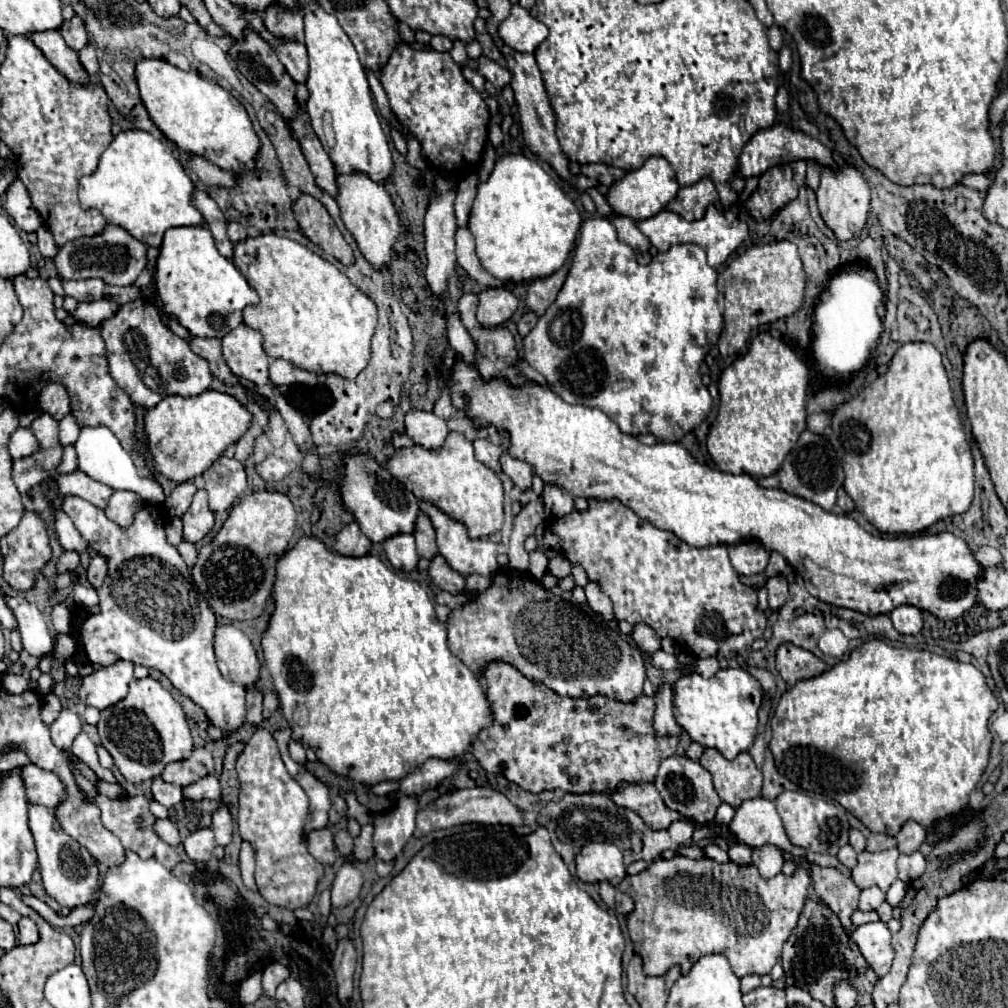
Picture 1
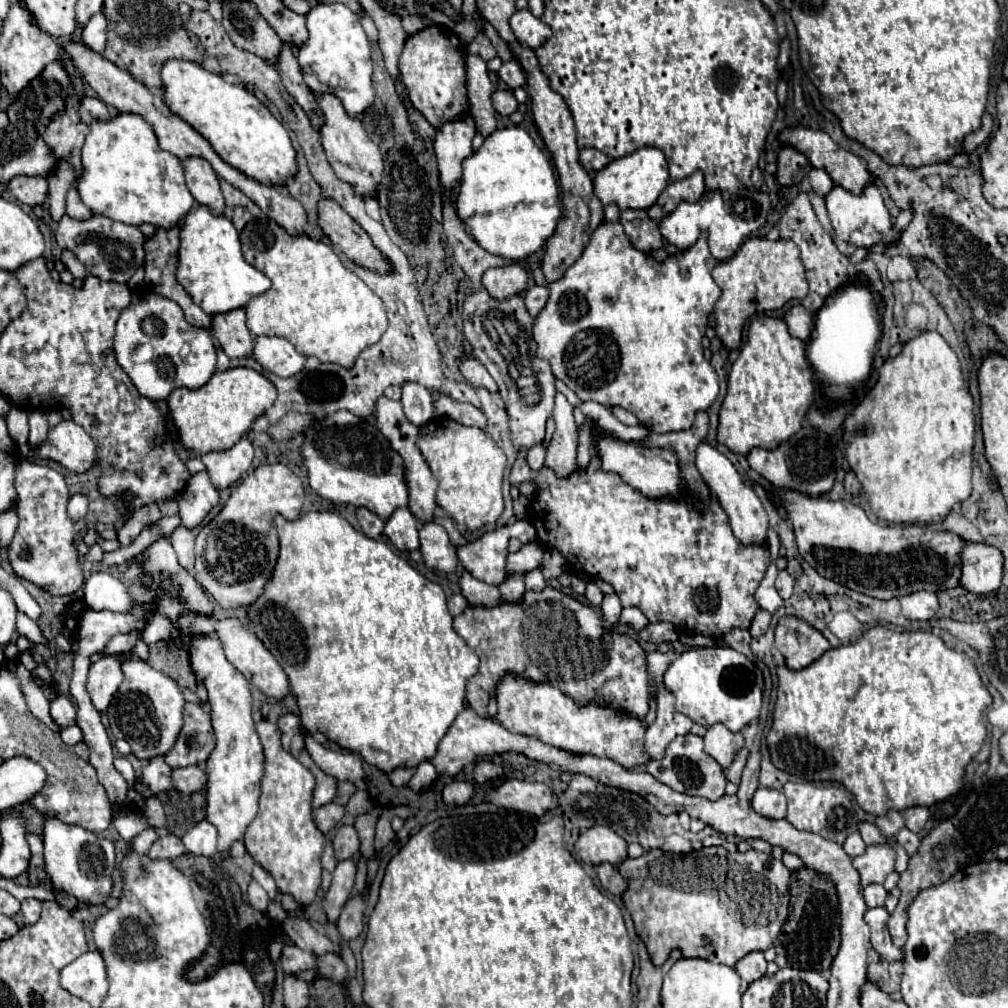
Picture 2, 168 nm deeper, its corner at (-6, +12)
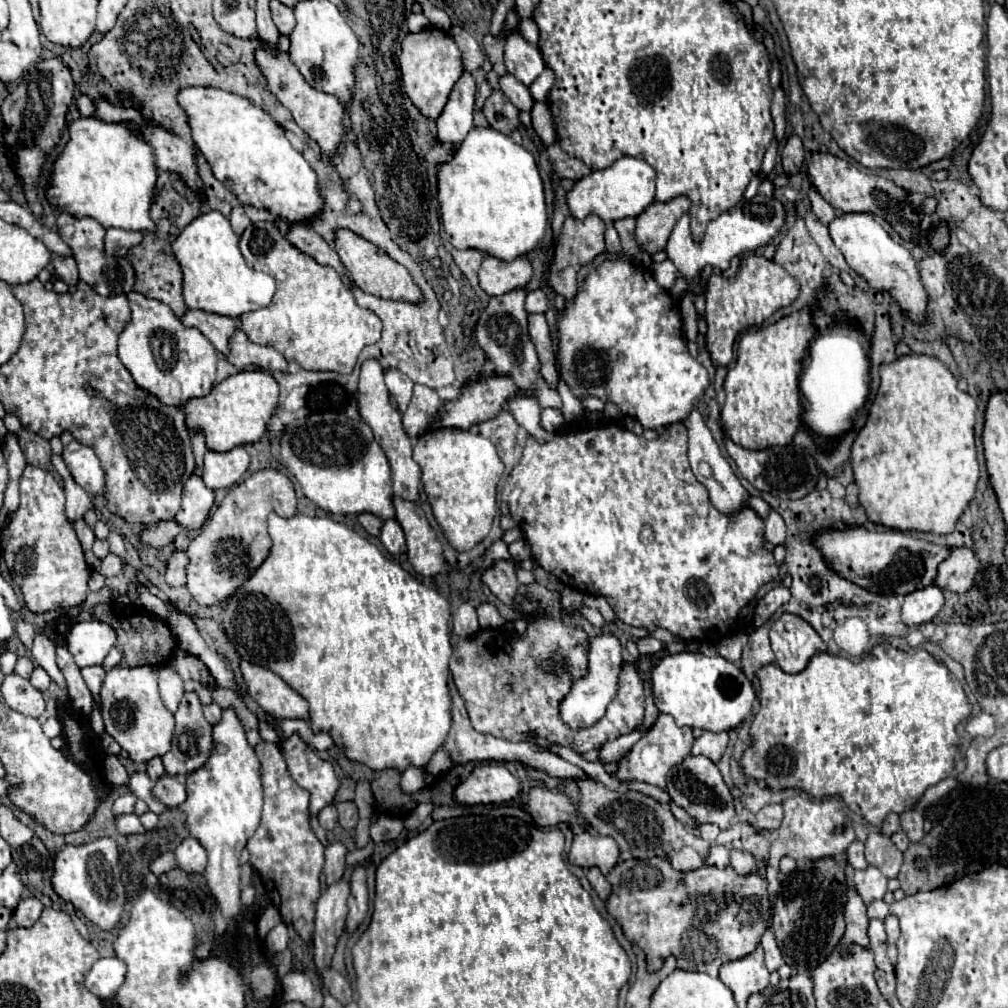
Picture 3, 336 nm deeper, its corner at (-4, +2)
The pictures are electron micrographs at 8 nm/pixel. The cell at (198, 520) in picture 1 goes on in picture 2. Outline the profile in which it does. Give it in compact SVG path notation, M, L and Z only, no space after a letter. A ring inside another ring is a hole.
M197 472L187 480L187 486L177 496L177 502L179 502L181 524L187 528L195 528L219 502L219 492L211 484L207 472Z

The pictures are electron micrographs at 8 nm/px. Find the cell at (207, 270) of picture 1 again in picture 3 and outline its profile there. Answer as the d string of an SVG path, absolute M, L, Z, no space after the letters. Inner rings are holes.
M215 210L197 216L173 242L173 254L183 270L183 296L191 310L205 310L229 318L267 306L277 290L269 274L255 272L245 264L239 250L239 236L231 230L229 220Z

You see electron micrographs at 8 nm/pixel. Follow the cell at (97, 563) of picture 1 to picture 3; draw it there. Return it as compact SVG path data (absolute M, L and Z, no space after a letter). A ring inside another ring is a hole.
M155 522L155 524L145 524L141 530L141 544L151 546L151 548L161 548L169 546L175 536L179 534L181 526L177 522Z

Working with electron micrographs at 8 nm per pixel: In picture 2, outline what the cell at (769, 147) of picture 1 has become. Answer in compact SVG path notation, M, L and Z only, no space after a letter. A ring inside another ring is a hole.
M803 126L787 128L787 130L783 130L783 132L779 134L779 142L783 142L783 144L793 144L795 148L799 148L799 152L803 152L803 154L809 158L809 162L813 164L813 168L825 170L825 172L831 176L833 184L845 188L847 192L851 192L851 194L855 194L855 196L861 194L863 188L867 188L867 184L873 182L873 176L871 176L871 172L867 170L867 162L865 162L863 158L859 158L859 156L855 156L855 154L851 154L851 152L839 148L825 132L809 130L809 128L803 128Z

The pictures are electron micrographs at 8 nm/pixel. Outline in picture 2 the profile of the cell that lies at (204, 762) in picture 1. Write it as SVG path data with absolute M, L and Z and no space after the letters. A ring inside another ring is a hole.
M187 702L183 708L183 728L175 746L165 754L165 762L171 768L183 768L191 764L203 764L215 748L215 734L211 718L199 704Z

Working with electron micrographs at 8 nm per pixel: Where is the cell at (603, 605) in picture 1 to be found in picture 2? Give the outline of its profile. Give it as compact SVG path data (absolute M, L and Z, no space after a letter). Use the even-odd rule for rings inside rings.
M605 596L603 604L601 604L603 616L607 620L609 626L615 626L619 622L619 614L621 614L621 602L617 596Z

